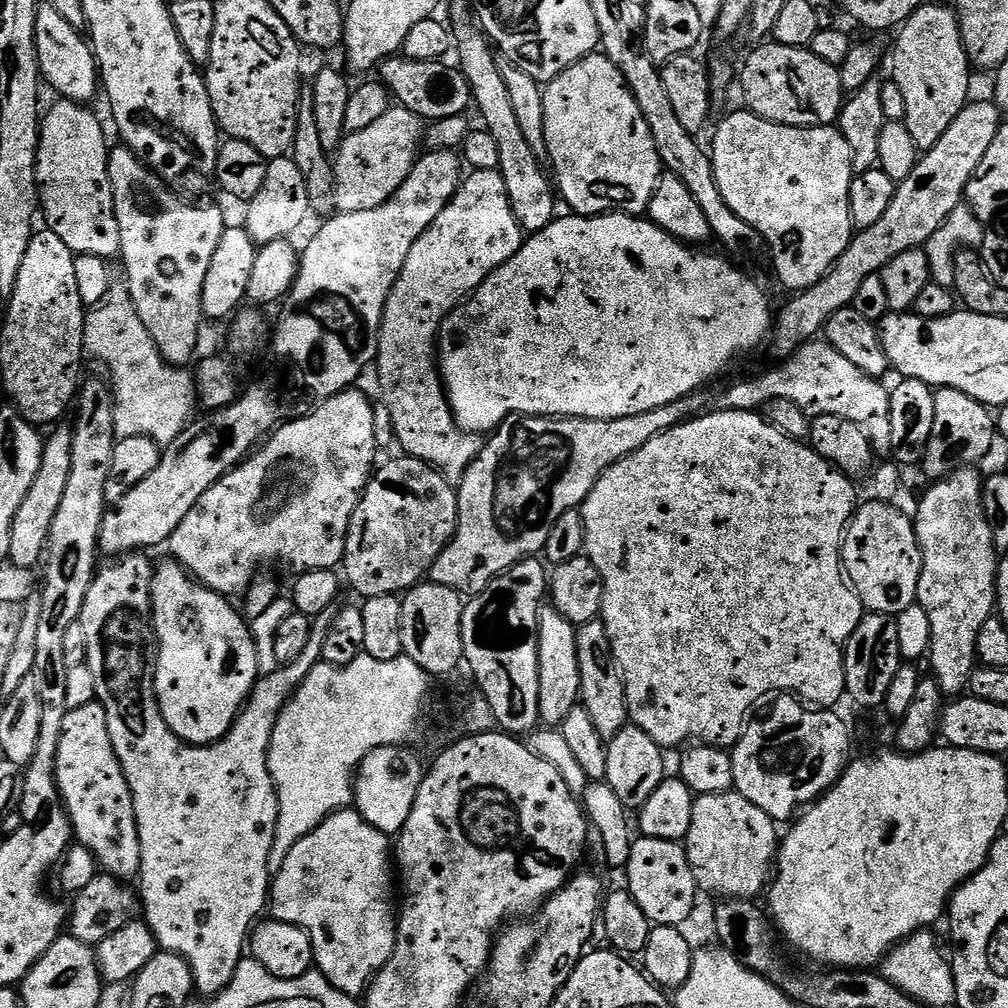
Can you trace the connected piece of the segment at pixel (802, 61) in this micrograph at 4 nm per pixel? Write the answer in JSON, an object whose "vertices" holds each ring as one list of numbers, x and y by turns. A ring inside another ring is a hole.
{"vertices":[[775,42,756,48,744,64,744,73,738,80,744,83,744,100,749,109,763,120,775,124,785,124,795,128,819,128,832,126,840,119,840,109,844,107,846,93,840,81,840,70,835,64,822,62,808,48,791,48]]}

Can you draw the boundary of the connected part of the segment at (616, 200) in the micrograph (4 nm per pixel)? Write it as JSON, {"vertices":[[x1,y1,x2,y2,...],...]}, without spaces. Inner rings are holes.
{"vertices":[[603,54,584,56,577,64,571,64,561,76,547,81,544,88,544,113,544,137,550,168,551,164,553,168,554,184,563,203,565,200,575,215,603,216,623,212,640,216,647,213,648,203,662,175,660,155,654,146,650,126,646,126,642,110,638,110,638,102,614,62,610,62]]}

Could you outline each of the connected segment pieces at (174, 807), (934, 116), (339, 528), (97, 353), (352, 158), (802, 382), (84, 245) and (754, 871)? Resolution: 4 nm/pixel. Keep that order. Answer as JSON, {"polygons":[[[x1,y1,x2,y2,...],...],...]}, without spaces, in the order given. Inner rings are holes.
{"polygons":[[[125,554,112,564,109,568,101,567,92,578,92,585,84,599,84,605,80,611,79,624,82,630,86,630,86,642,88,643,88,658,86,663,90,666,90,671,94,674,94,686,96,687,96,699,106,710,106,722,110,730,110,742,114,746,114,754,124,771,126,782,132,791,132,801,134,802,134,814,136,815,136,825,138,826,138,838,140,839,140,870,138,881,138,900,142,905,142,919,150,926,154,934,157,945,163,951,172,952,176,956,181,956,185,962,192,967,192,982,197,993,201,992,201,997,211,998,220,993,232,981,236,973,237,966,246,952,246,941,257,923,260,911,265,911,270,900,270,850,274,842,276,833,276,823,278,822,278,798,276,797,276,787,272,781,272,775,268,769,268,747,274,734,274,726,278,722,280,712,286,707,292,695,299,688,314,670,316,664,321,663,320,645,324,643,324,632,319,627,312,627,310,630,310,642,306,642,302,654,294,658,294,662,277,667,276,671,261,675,252,687,248,701,244,703,236,720,232,723,232,728,220,740,212,744,188,744,185,740,178,739,166,726,166,722,160,713,160,707,156,701,156,682,154,679,154,633,152,630,152,573,154,571,153,561,148,561,144,554]],[[921,3,920,7,904,21,899,29,900,37,896,40,896,49,892,52,892,72,894,83,902,89,902,95,906,98,906,114,904,125,910,130,910,138,914,138,914,146,918,150,927,150,946,134,950,122,958,118,965,104,969,103,968,96,968,68,970,61,960,33,959,15,951,7,944,4]],[[353,386,321,399,320,405,309,416,300,414,281,423,251,455,241,460,221,480,214,482,214,486,210,486,210,490,206,490,206,494,202,494,202,498,194,502,190,514,182,518,182,526,174,530,167,542,167,547,172,548,171,555,188,571,189,576,214,590,219,596,236,598,236,595,239,597,247,593,257,579,256,571,271,560,284,568,293,568,293,573,296,574,319,568,335,569,343,561,350,518,360,504,364,488,371,480,377,463,378,437,374,422,376,408,358,389],[284,463,296,467,296,472,300,475,300,489,273,516,260,520,256,507,264,496,264,487,267,486,272,471]],[[114,286,106,294,101,304,95,305,84,317,84,347,87,355,96,360,101,360,108,367,112,375,110,387,112,390,114,410,114,430,116,439,138,438,145,436,154,441,155,444,167,446,182,434,182,430,188,427,193,419,192,411,198,408,198,384,193,373,187,367,167,364,154,342,150,338,150,330,138,318,134,310,134,302,130,298,127,287]],[[399,106,389,108,386,114,382,114,382,118,378,118,378,122,373,122,371,126,366,126,366,130,347,133,334,156,336,212,372,210,386,203,392,197,392,194,400,189,402,182,410,174,413,164,416,163,421,155,420,140,422,144,425,136,425,121,410,110]],[[811,340,802,347,796,349,791,356,785,359,784,366,774,368,764,374,760,374,750,380,744,380,732,385,720,394,710,396,704,404,705,415,710,413,724,412,750,412,759,411,765,405,773,401,774,398,787,398,801,407,802,412,806,413,811,420,814,417,821,417,822,414,834,414,835,417,846,418,862,426,867,432,867,436,872,442,872,448,879,457,887,457,891,453,893,431,890,425,889,389,884,388,877,377,865,375,864,372,854,366,848,358,838,354,826,340]],[[61,99,43,113,40,121,40,145,36,159,36,183,40,185,40,208,48,219,47,231,58,234,74,254,82,256,120,256,120,231,114,214,114,198,108,177,110,144,104,141,104,128,91,112,91,107]],[[735,790,696,796,695,802,686,851,697,889,733,900,752,900,760,891,761,895,769,887,778,856,777,821]]]}

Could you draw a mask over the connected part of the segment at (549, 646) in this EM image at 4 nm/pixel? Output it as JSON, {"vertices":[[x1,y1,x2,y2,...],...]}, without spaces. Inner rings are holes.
{"vertices":[[541,607,538,618,538,710,540,724,560,726,580,704,580,675,578,674,577,625,566,622,558,610]]}

